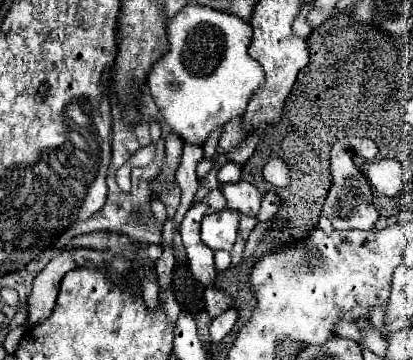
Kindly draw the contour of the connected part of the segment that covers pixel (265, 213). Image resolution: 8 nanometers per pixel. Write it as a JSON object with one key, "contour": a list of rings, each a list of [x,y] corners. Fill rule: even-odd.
{"contour":[[[272,191],[267,192],[261,202],[261,210],[259,210],[259,216],[257,216],[257,222],[267,222],[271,220],[279,210],[279,198],[275,196]]]}

